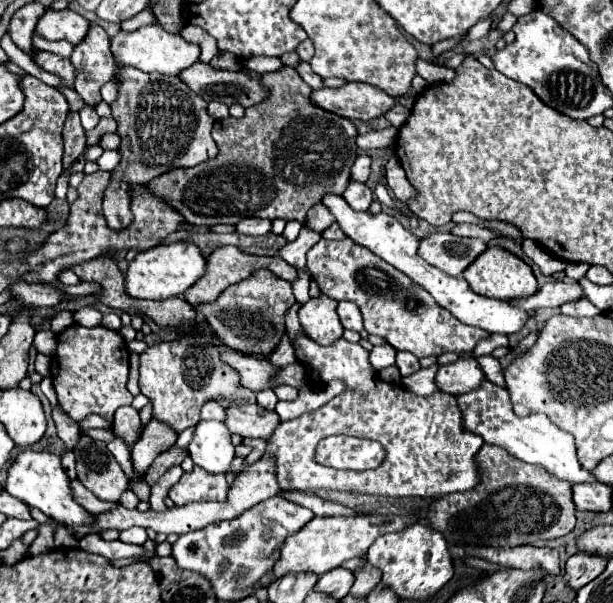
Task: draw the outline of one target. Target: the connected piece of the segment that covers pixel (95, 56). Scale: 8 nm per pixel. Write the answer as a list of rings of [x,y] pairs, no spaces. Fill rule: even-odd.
[[[91,25],[87,37],[75,45],[71,63],[75,65],[75,91],[95,107],[101,101],[99,89],[113,79],[115,59],[109,51],[109,37],[99,25]]]

